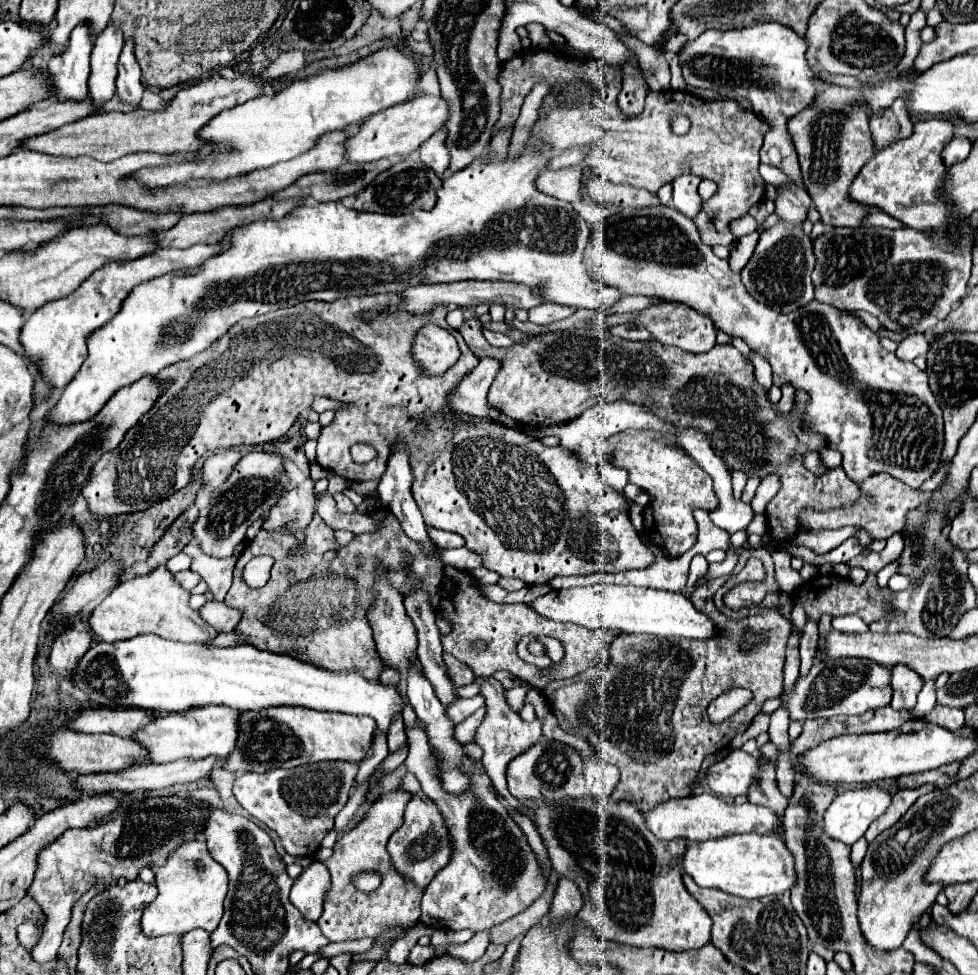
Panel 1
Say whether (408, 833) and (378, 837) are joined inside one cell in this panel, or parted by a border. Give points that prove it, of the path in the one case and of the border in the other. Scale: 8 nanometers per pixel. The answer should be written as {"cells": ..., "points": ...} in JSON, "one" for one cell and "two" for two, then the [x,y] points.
{"cells":"two","points":[[413,796],[412,800],[406,805],[403,825],[390,837],[387,848],[397,872],[408,876],[409,880],[412,880],[416,885],[425,888]]}

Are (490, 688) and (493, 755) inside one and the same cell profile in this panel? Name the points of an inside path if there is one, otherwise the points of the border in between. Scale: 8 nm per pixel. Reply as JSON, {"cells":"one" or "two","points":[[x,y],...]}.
{"cells":"one","points":[[489,723]]}

